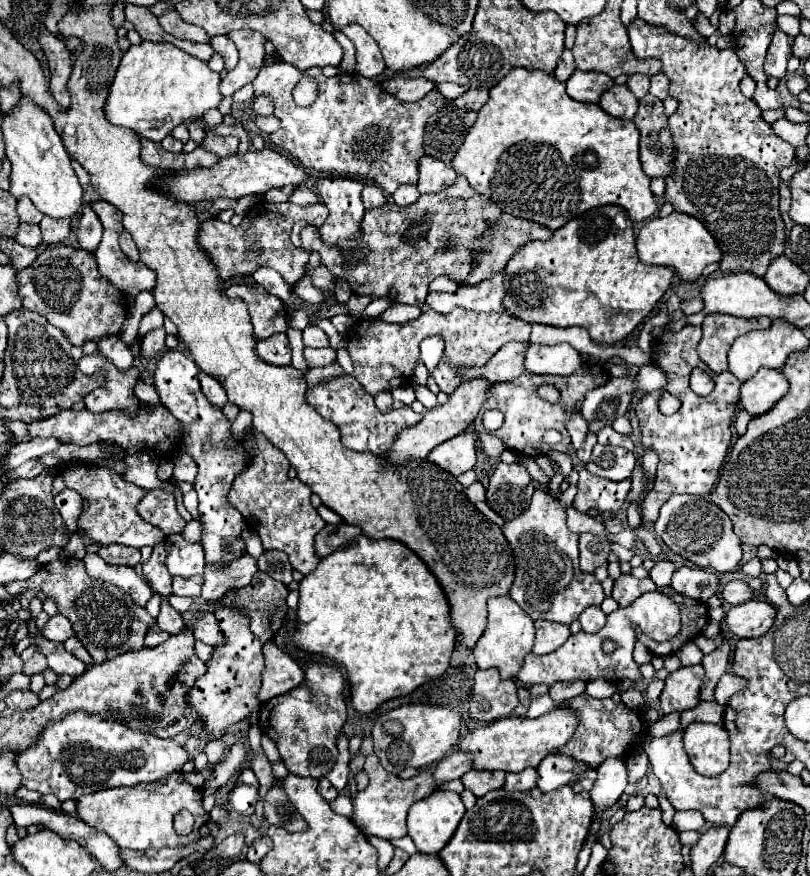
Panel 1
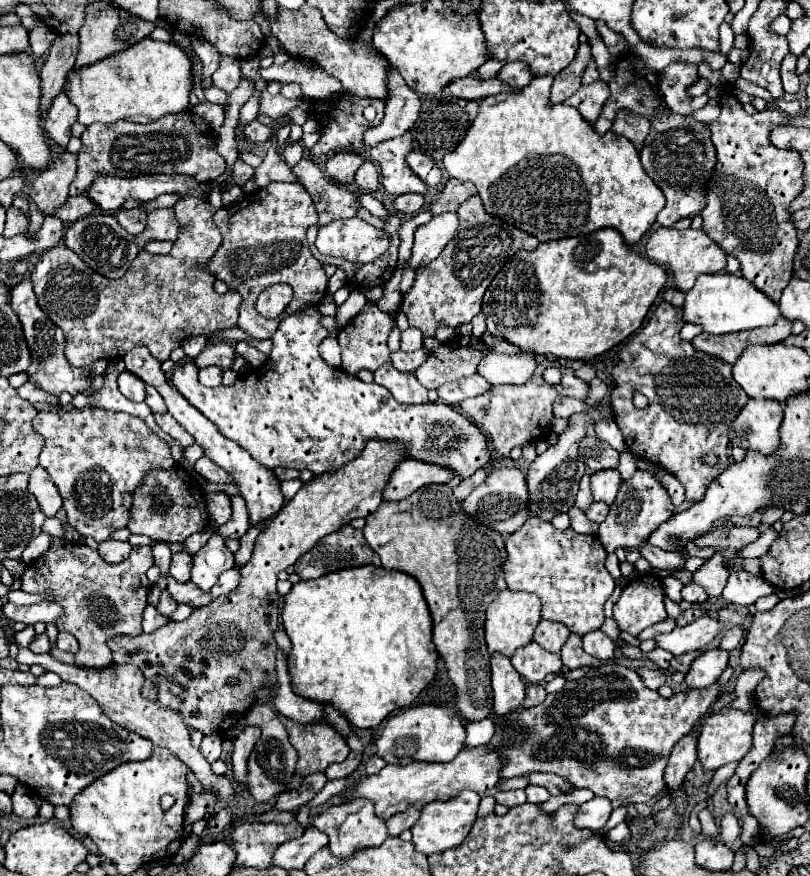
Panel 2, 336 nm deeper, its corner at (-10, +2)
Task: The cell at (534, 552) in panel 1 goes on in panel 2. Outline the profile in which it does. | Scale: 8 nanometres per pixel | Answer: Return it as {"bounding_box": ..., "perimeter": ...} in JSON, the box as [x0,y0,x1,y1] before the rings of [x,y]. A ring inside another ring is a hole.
{"bounding_box":[505,518,615,636],"perimeter":[[[529,518],[517,532],[507,536],[505,582],[511,590],[533,592],[541,600],[541,618],[565,624],[571,632],[585,636],[605,622],[603,604],[615,590],[615,580],[605,570],[607,552],[593,534],[555,530],[551,522]]]}

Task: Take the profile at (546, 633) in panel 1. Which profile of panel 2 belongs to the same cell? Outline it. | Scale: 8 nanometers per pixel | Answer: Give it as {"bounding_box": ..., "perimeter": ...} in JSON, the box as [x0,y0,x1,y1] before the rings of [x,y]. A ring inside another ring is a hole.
{"bounding_box":[533,620,569,652],"perimeter":[[[541,620],[537,630],[535,630],[535,636],[533,640],[549,650],[549,652],[559,652],[565,644],[565,640],[569,638],[569,628],[565,624],[559,624],[559,622],[551,622],[551,620]]]}

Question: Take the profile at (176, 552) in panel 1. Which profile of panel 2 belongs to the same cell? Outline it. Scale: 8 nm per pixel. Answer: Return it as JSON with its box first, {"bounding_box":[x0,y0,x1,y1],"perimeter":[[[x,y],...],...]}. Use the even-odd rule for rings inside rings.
{"bounding_box":[169,552,191,582],"perimeter":[[[179,552],[173,554],[171,558],[171,566],[169,566],[169,574],[179,580],[179,582],[187,582],[191,578],[191,556],[187,552]]]}

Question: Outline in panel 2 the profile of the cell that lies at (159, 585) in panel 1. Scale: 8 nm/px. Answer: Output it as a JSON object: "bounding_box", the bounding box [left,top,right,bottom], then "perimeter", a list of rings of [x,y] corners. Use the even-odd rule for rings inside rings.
{"bounding_box":[167,576,211,606],"perimeter":[[[169,576],[169,582],[167,582],[167,590],[169,594],[179,602],[179,604],[187,604],[187,606],[207,606],[211,604],[211,594],[209,592],[203,592],[201,588],[197,588],[191,580],[189,582],[177,582]]]}

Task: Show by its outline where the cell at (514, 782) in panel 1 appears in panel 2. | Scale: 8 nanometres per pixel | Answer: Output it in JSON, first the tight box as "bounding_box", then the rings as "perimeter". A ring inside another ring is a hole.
{"bounding_box":[495,790,525,808],"perimeter":[[[507,790],[507,792],[495,792],[497,804],[505,804],[507,808],[525,804],[525,792],[523,790]]]}

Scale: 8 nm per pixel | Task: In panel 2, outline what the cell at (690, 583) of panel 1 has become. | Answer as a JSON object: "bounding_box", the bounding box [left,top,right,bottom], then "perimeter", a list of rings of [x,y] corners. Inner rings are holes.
{"bounding_box":[681,582,709,604],"perimeter":[[[691,582],[691,584],[683,586],[681,598],[687,600],[687,602],[691,602],[691,604],[703,604],[709,596],[707,596],[707,592],[705,592],[699,584],[693,584],[693,582]]]}

